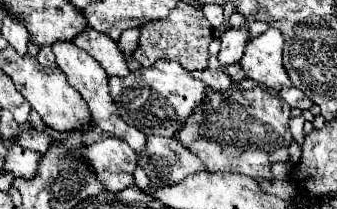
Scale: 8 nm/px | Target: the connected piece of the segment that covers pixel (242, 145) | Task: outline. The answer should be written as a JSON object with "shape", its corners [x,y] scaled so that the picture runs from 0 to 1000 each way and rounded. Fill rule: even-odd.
{"shape":[[[688,402],[659,440],[623,431],[516,660],[588,746],[623,823],[653,813],[742,852],[807,852],[801,785],[855,775],[855,699],[866,670],[855,565],[861,498],[831,459],[801,459],[772,411],[730,431]]]}

